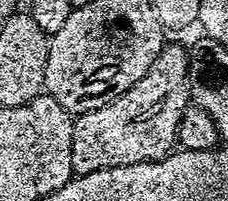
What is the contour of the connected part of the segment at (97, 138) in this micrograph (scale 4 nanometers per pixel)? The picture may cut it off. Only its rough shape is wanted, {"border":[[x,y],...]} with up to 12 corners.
{"border":[[165,44],[121,96],[73,121],[76,175],[156,162],[191,102]]}

